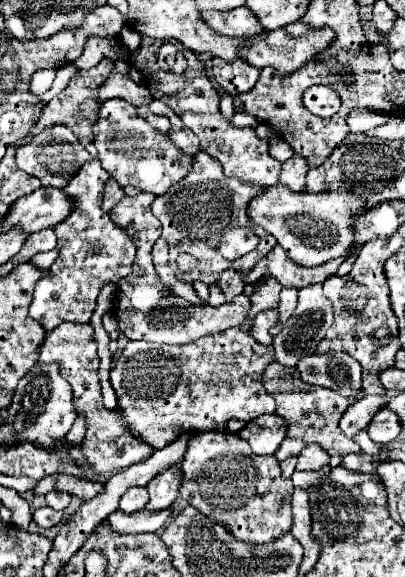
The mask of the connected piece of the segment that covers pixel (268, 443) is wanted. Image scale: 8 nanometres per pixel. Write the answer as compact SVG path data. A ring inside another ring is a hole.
M263 414L257 420L247 422L247 426L241 432L237 432L237 436L249 442L251 450L259 456L275 454L279 442L283 442L285 438L285 426L287 424L277 414Z

